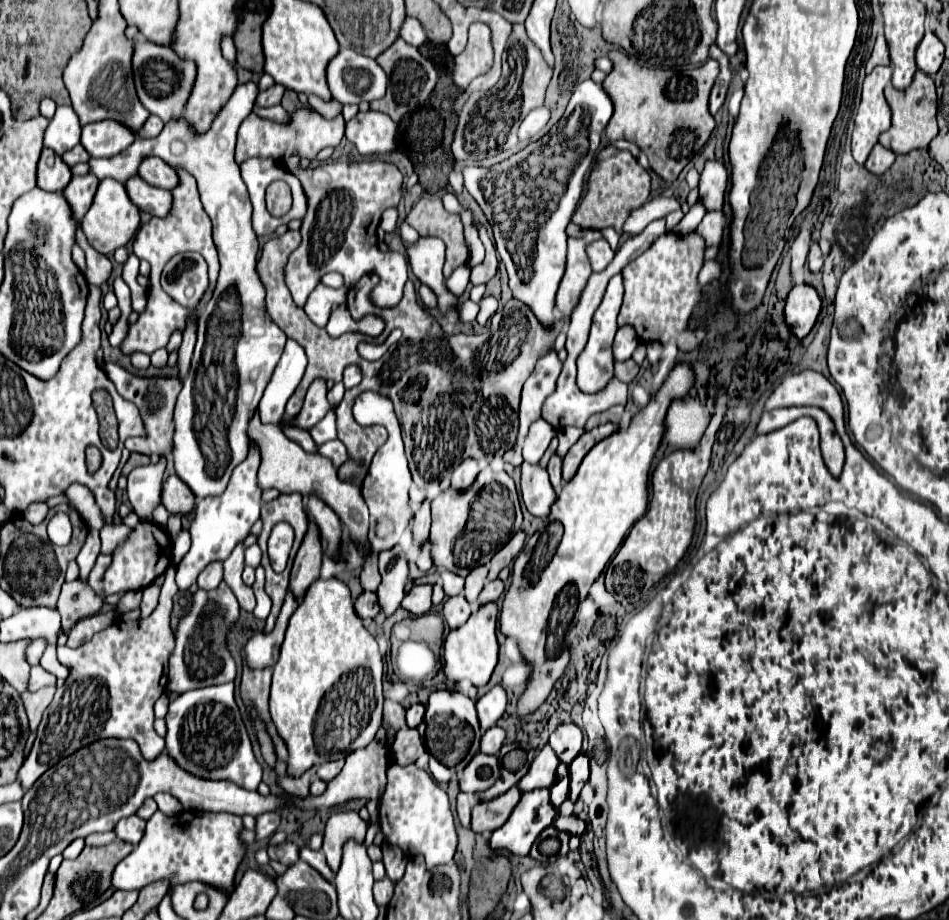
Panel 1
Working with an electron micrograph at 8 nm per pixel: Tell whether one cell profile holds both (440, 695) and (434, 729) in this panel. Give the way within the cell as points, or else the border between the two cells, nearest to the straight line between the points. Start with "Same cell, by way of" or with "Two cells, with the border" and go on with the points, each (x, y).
Same cell, by way of (428, 719)

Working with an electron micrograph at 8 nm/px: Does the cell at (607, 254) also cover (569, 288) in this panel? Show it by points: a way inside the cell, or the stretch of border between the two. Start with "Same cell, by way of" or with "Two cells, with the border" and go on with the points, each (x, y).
Two cells, with the border (593, 273), (593, 268), (591, 268), (585, 248), (587, 244), (591, 244), (591, 242), (595, 242), (595, 240), (601, 240), (601, 238), (603, 237)

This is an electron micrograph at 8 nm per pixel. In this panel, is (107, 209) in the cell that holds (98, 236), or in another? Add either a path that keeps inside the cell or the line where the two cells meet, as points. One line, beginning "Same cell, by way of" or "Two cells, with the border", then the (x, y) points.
Same cell, by way of (113, 227)

